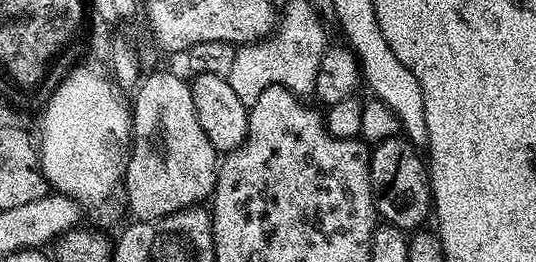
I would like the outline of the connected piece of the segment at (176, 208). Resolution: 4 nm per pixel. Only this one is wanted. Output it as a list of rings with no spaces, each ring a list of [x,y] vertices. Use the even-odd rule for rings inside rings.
[[[172,72],[147,76],[139,81],[136,105],[130,108],[132,146],[124,171],[128,208],[140,222],[160,220],[207,201],[216,190],[218,171],[218,153],[198,122],[191,83]]]

